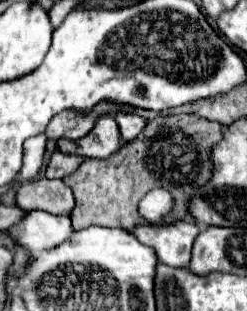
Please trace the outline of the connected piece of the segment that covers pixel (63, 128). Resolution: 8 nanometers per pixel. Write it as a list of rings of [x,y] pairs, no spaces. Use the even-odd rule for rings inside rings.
[[[99,103],[99,107],[95,107],[95,111],[91,111],[91,115],[87,115],[87,119],[83,119],[83,115],[75,115],[75,111],[63,111],[59,115],[55,115],[55,119],[51,119],[45,135],[47,139],[81,139],[85,137],[93,127],[95,127],[95,115],[97,113],[105,113],[115,109],[115,103]]]

